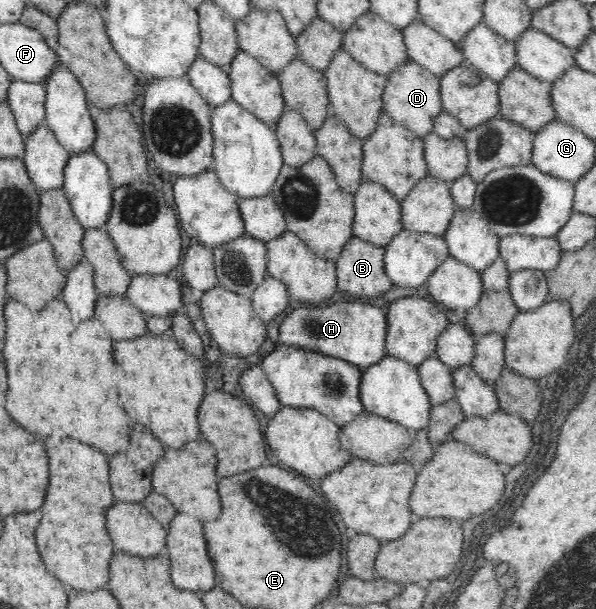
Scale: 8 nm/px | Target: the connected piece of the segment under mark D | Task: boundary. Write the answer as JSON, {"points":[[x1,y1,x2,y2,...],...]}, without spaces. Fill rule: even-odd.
{"points":[[410,59,401,63,387,76,382,99,383,110,419,137,433,133,434,119,443,111,438,76]]}

